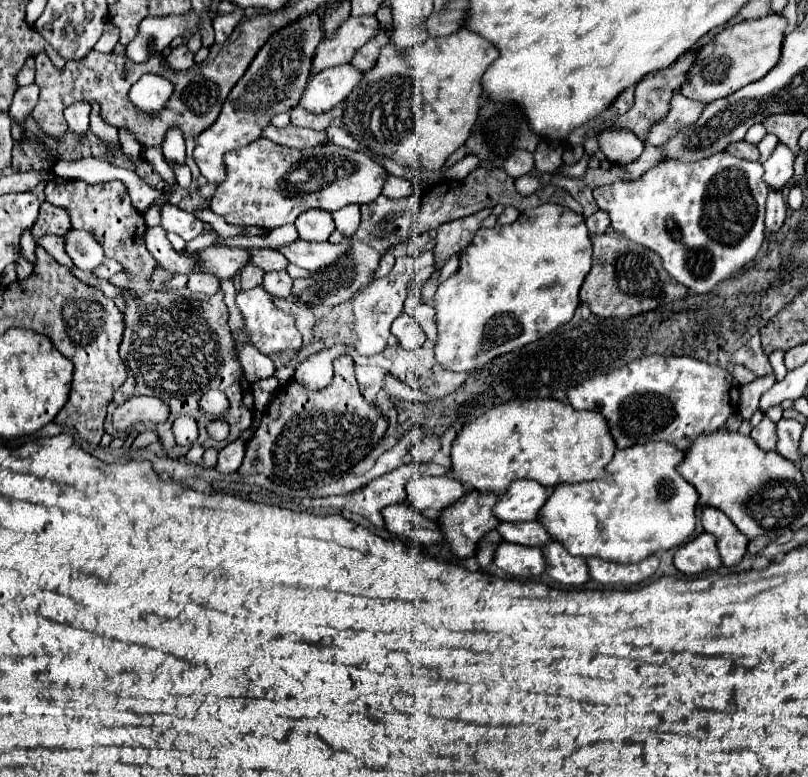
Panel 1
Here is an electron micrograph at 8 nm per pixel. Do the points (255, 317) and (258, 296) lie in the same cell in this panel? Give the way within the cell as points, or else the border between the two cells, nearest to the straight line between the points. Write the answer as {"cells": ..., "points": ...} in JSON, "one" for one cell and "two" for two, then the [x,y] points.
{"cells":"one","points":[[253,316]]}

